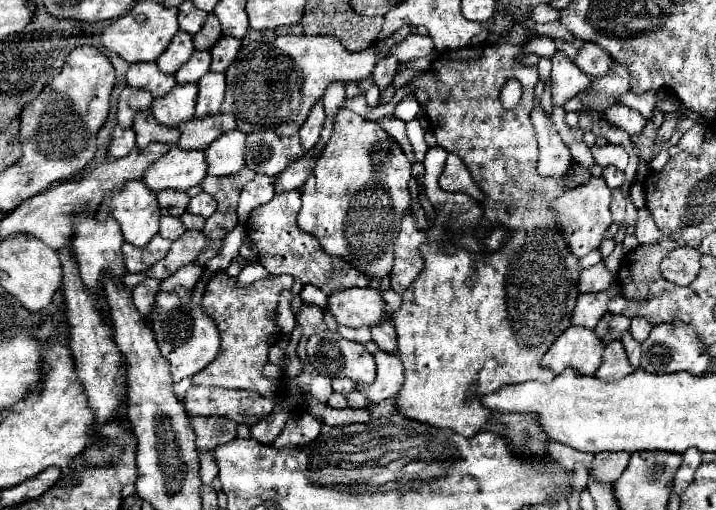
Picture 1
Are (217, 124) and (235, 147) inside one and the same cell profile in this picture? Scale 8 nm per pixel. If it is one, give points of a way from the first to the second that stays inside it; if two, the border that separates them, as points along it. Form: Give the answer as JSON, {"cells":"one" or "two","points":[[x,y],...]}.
{"cells":"two","points":[[205,151],[214,141],[217,141],[217,138],[237,129]]}

